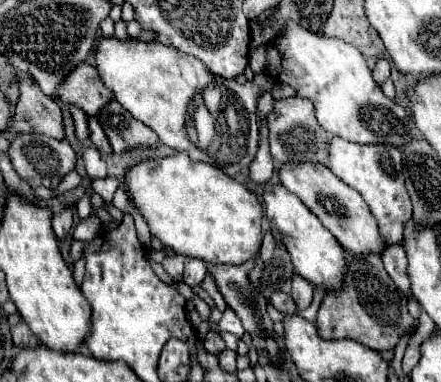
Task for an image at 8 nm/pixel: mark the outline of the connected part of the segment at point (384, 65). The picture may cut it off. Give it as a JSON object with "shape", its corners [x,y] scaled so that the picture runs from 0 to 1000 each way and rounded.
{"shape":[[[878,144],[859,149],[855,165],[850,165],[850,175],[846,175],[846,202],[850,202],[850,212],[855,212],[855,217],[868,217],[868,212],[882,202],[882,186],[887,186],[887,160],[882,160],[882,149],[878,149]]]}

